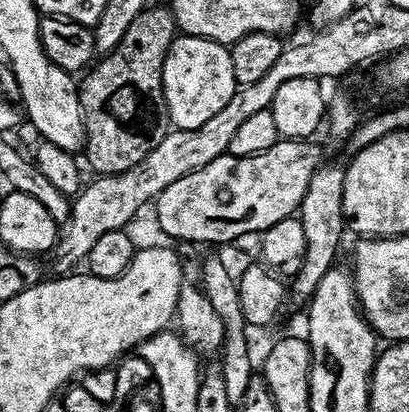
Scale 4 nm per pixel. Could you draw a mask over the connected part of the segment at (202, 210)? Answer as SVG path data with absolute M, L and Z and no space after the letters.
M280 139L275 145L268 147L268 151L260 151L256 155L223 155L212 159L212 163L176 179L176 183L168 183L168 187L158 193L152 205L152 210L158 216L157 228L170 239L195 243L211 241L214 245L226 245L245 233L260 235L265 229L272 227L272 223L280 223L280 219L295 216L299 212L308 191L308 183L324 161L321 147L313 145L314 143L310 139Z

